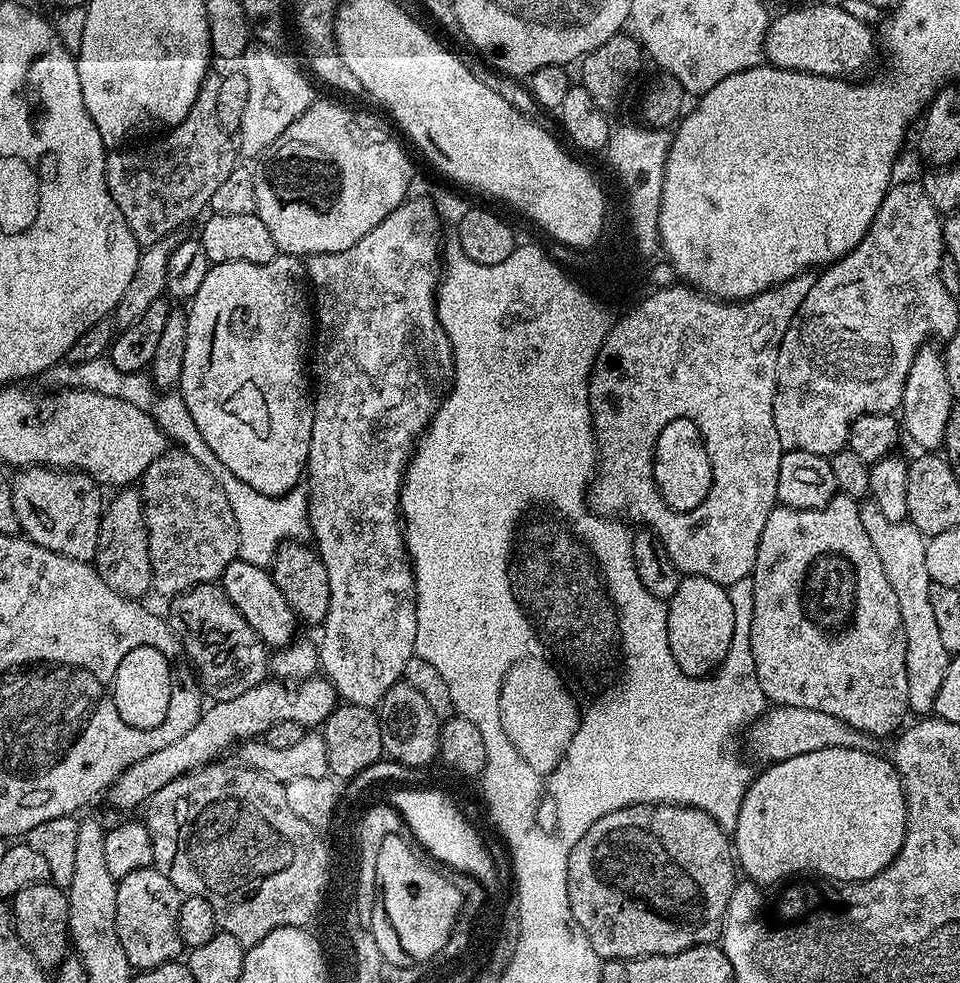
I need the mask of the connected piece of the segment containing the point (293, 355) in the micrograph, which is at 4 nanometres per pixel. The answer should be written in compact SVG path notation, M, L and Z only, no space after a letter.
M277 254L270 262L255 264L254 262L222 262L212 264L206 278L202 278L202 286L198 286L192 309L187 309L188 329L186 330L186 358L182 358L182 374L178 391L186 402L186 410L190 410L190 418L198 425L202 438L206 438L206 446L214 450L214 458L234 474L246 486L258 490L258 494L267 496L285 496L301 483L308 467L310 454L310 438L314 422L314 392L310 387L310 345L314 340L314 308L310 303L310 288L306 283L306 264L301 257Z

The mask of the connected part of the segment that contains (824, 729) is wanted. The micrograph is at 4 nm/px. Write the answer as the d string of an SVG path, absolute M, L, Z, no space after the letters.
M802 706L769 707L757 720L752 721L747 736L753 754L763 762L798 758L798 754L811 754L814 750L831 748L853 748L874 753L881 751L881 741L877 737L856 730L854 726L842 722L842 718L834 718L834 714L825 714L822 710L806 710Z

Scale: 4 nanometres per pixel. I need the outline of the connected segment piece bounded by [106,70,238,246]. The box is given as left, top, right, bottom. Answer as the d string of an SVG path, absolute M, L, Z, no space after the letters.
M216 70L209 71L198 90L198 98L194 106L190 106L190 114L161 138L157 144L149 148L140 148L137 152L112 150L107 153L106 182L110 190L110 198L122 210L122 218L126 218L126 226L134 234L141 246L158 242L162 238L179 233L183 224L188 224L203 208L207 209L218 186L225 182L230 172L238 165L238 148L233 137L219 124L218 93L221 90L223 75Z

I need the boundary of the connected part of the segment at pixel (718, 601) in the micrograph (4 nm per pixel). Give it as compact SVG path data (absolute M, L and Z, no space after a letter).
M684 576L678 590L667 601L668 605L668 637L670 650L674 654L674 662L687 676L707 676L719 668L730 650L730 642L734 638L734 606L729 589L718 582L710 582L710 578L701 576Z

